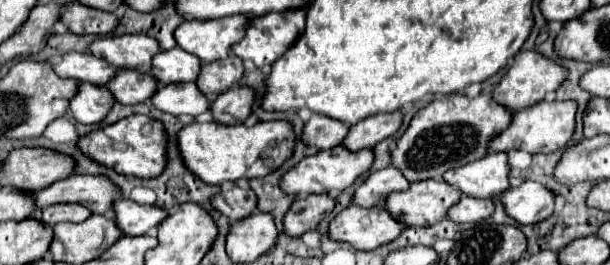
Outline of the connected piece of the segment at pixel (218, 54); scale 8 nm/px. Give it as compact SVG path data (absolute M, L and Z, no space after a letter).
M228 16L220 20L184 20L174 38L178 46L202 62L224 60L230 48L246 36L250 16Z

